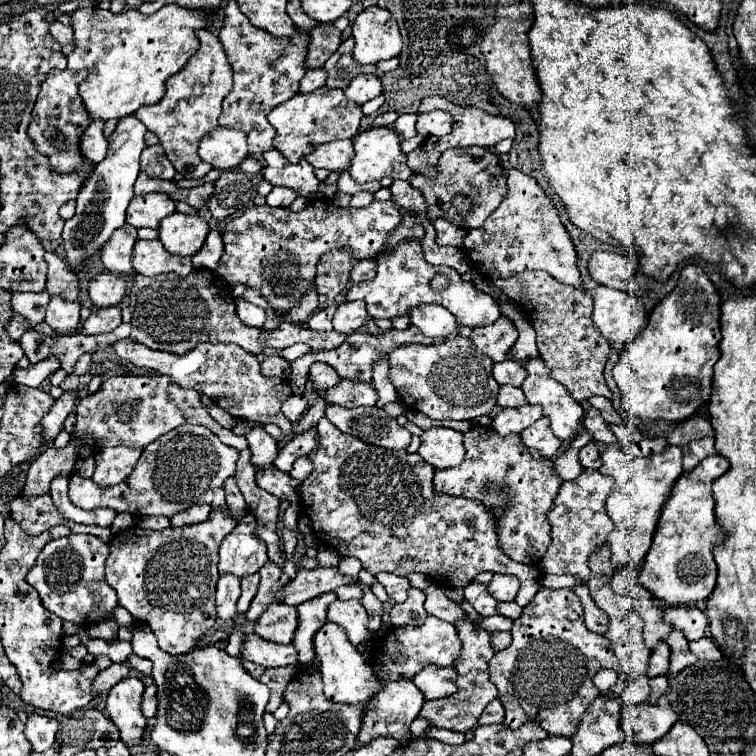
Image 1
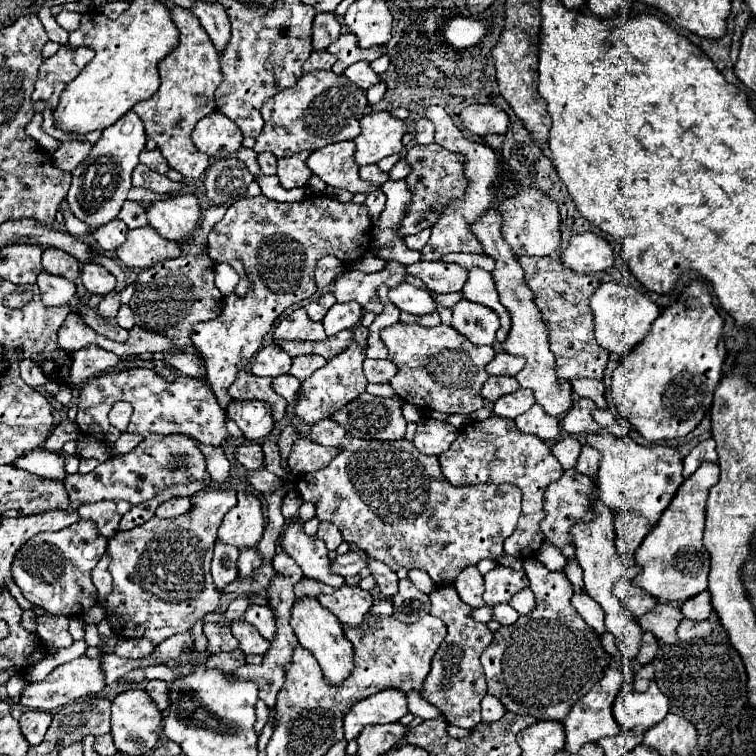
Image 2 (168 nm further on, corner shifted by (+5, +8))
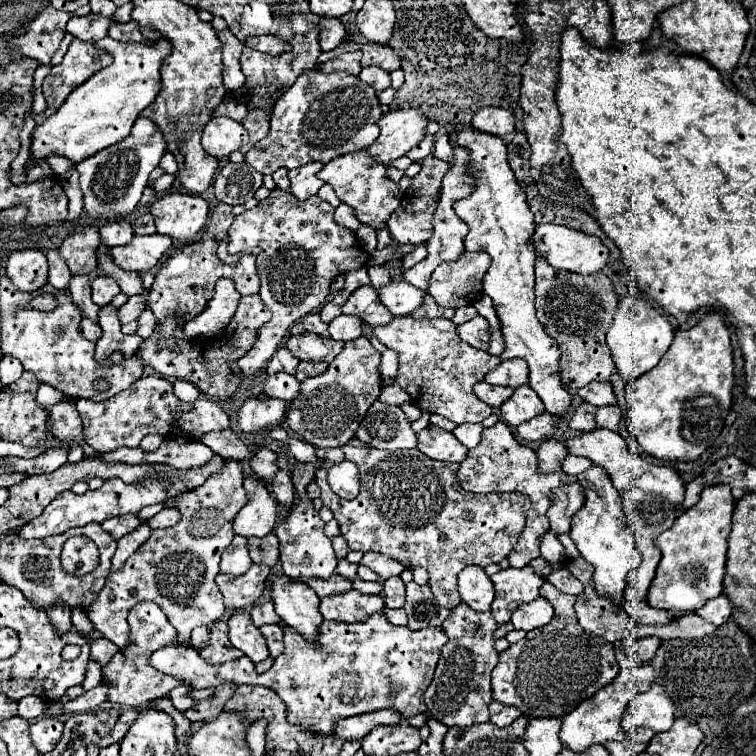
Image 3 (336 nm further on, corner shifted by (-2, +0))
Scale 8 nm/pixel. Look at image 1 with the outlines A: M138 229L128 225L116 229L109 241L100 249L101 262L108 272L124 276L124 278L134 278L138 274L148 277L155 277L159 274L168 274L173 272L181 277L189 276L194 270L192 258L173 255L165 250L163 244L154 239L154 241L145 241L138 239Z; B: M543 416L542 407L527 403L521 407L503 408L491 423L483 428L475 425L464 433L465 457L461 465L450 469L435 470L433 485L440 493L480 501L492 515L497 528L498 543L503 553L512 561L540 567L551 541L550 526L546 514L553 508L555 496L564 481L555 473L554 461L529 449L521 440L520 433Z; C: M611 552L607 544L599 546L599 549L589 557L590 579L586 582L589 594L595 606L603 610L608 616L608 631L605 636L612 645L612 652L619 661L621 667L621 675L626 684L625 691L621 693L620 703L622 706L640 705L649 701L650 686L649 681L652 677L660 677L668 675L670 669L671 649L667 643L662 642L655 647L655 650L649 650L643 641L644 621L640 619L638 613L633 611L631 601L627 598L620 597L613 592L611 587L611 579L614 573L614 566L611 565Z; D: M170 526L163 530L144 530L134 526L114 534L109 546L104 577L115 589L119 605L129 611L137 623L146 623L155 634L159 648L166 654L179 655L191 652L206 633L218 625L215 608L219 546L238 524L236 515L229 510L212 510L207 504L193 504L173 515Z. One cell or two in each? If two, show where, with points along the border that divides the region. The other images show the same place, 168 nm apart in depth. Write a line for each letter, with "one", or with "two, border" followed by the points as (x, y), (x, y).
A: two, border (138, 239), (132, 248), (133, 255), (131, 261), (133, 268), (138, 273)
B: two, border (490, 428), (501, 435), (509, 433), (519, 434)
C: two, border (652, 650), (646, 669), (646, 674), (650, 677)
D: two, border (212, 510), (207, 518), (200, 522), (184, 526), (170, 526)

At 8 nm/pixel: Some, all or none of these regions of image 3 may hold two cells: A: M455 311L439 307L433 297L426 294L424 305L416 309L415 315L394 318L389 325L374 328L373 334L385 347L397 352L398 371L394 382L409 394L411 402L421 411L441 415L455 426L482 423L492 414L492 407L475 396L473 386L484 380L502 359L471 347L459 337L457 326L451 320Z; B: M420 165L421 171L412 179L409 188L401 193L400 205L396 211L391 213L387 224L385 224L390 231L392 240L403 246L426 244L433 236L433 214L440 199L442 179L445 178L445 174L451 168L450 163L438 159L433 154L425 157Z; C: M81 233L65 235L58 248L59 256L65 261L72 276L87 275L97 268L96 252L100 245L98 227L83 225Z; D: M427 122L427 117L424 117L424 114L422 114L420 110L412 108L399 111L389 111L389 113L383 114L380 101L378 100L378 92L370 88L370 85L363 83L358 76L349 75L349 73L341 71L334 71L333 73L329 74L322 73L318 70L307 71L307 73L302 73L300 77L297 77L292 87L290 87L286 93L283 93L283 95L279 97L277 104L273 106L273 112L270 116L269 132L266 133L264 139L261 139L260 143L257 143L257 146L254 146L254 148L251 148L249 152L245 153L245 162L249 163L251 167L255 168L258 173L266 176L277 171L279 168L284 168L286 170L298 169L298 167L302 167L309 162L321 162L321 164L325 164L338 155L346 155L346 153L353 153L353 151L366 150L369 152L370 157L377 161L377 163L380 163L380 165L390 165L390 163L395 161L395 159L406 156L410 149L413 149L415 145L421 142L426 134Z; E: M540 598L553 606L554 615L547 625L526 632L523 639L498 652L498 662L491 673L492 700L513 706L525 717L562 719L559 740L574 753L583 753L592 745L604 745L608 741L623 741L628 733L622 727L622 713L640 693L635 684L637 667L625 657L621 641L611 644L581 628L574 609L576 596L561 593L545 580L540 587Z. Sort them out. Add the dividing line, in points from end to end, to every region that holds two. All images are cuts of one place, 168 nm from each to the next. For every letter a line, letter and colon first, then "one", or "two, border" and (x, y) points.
A: two, border (414, 317), (418, 319), (440, 317), (450, 320)
B: one
C: one
D: two, border (384, 114), (376, 122), (379, 133), (366, 150)
E: two, border (614, 644), (614, 657), (618, 664), (616, 675), (590, 697), (585, 698), (562, 719)

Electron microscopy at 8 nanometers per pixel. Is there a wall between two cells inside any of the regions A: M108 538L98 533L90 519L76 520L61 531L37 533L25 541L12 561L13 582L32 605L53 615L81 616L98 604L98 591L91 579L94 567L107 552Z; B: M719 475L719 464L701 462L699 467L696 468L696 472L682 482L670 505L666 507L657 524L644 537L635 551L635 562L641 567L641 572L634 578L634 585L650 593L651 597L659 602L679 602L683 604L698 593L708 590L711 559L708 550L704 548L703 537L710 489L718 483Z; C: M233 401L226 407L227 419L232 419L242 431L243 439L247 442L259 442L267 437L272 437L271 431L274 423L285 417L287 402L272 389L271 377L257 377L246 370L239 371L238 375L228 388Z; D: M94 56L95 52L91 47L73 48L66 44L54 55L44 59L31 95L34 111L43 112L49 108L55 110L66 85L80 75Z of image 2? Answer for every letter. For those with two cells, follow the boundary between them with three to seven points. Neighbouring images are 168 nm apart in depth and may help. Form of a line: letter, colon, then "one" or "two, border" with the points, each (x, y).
A: one
B: one
C: two, border (233, 400), (261, 400), (269, 405), (275, 421)
D: one

